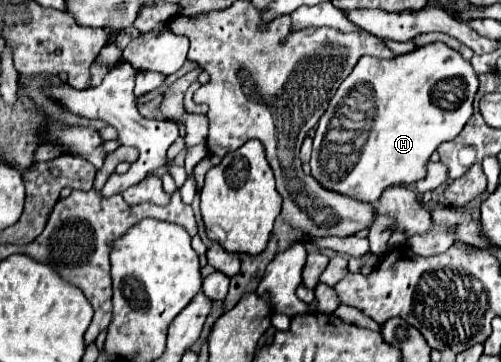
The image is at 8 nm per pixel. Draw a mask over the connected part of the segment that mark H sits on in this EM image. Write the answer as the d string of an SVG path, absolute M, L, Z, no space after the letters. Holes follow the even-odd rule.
M427 44L389 60L379 60L373 56L361 58L351 74L341 82L329 110L317 124L311 154L313 178L321 186L351 196L359 202L375 202L387 186L413 184L421 180L425 176L425 164L435 148L447 140L453 140L471 118L477 88L479 78L471 62L447 44ZM347 96L357 96L357 110L367 110L365 120L353 122L347 116L337 114L339 104Z

